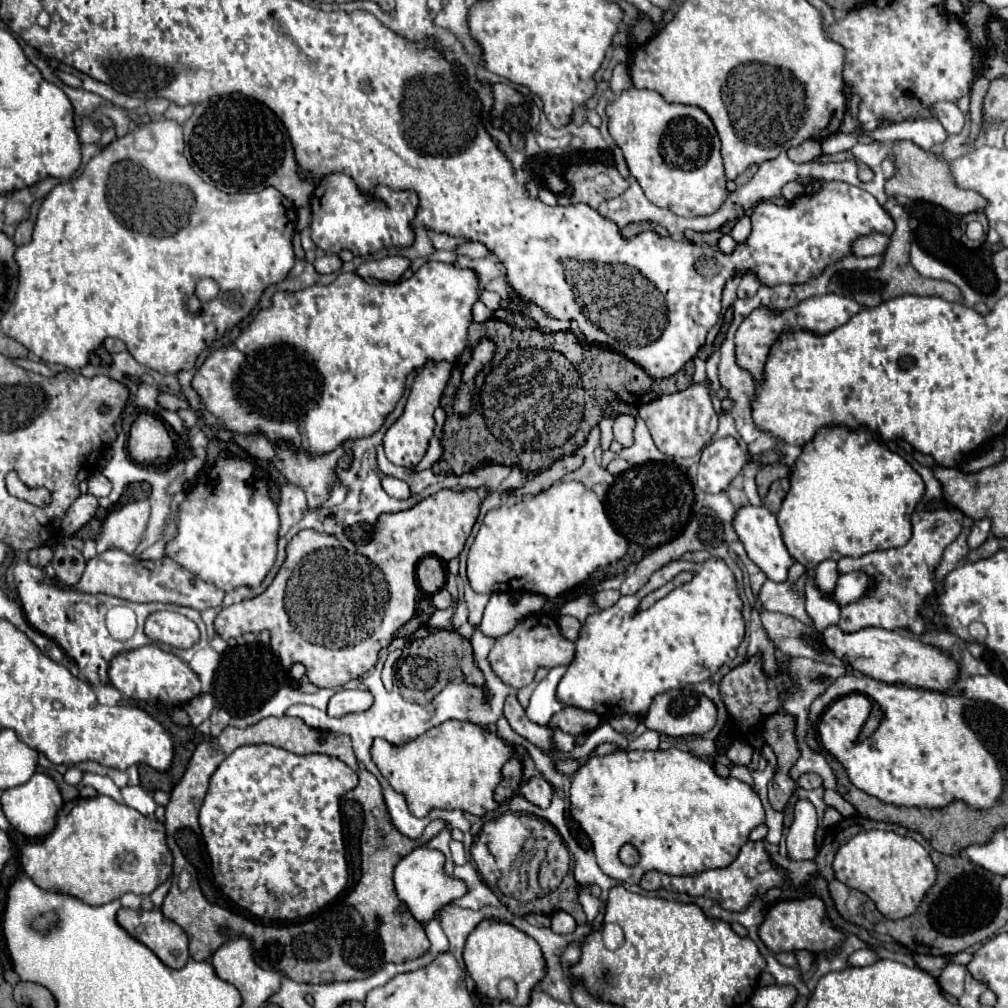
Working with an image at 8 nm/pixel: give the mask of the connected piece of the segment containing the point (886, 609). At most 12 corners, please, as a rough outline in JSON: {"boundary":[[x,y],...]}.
{"boundary":[[958,508],[914,512],[902,548],[840,558],[870,576],[840,630],[924,632],[920,606],[962,530]]}

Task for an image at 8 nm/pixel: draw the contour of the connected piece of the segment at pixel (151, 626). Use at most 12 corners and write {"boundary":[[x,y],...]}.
{"boundary":[[172,612],[148,616],[150,640],[180,650],[200,640],[198,626]]}

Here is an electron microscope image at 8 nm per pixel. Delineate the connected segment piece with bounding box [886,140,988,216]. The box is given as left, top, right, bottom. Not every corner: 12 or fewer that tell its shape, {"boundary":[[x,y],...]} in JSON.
{"boundary":[[896,140],[888,196],[964,216],[988,204],[958,188],[948,164]]}

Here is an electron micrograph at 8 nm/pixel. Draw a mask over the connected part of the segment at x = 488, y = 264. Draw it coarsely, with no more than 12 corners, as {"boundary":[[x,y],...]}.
{"boundary":[[458,256],[458,266],[476,272],[480,290],[502,274],[490,256],[472,260]]}

